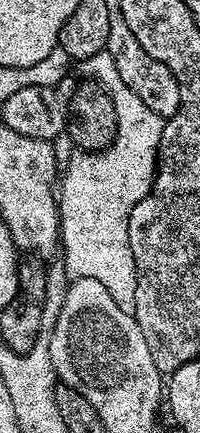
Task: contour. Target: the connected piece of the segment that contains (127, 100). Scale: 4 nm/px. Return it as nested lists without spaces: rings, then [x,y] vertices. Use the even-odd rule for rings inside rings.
[[[106,49],[97,52],[97,56],[89,56],[84,62],[78,63],[77,69],[83,73],[84,79],[94,80],[100,86],[109,88],[113,108],[117,112],[117,132],[106,150],[75,152],[67,162],[67,171],[64,174],[62,171],[61,181],[57,186],[61,257],[72,279],[98,280],[109,291],[109,296],[117,300],[119,306],[131,308],[135,305],[135,265],[133,252],[129,248],[129,216],[135,205],[151,191],[165,120],[157,112],[153,112],[141,100],[141,96],[137,96],[137,92],[124,84],[113,64],[113,56]]]

